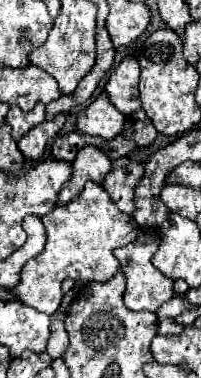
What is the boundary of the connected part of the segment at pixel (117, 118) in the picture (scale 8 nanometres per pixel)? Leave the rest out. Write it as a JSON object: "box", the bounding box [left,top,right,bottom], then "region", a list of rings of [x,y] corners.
{"box":[77,95,125,139],"region":[[[99,95],[85,111],[77,115],[77,129],[81,133],[99,135],[103,139],[113,139],[121,133],[125,117],[109,103],[107,95]]]}

